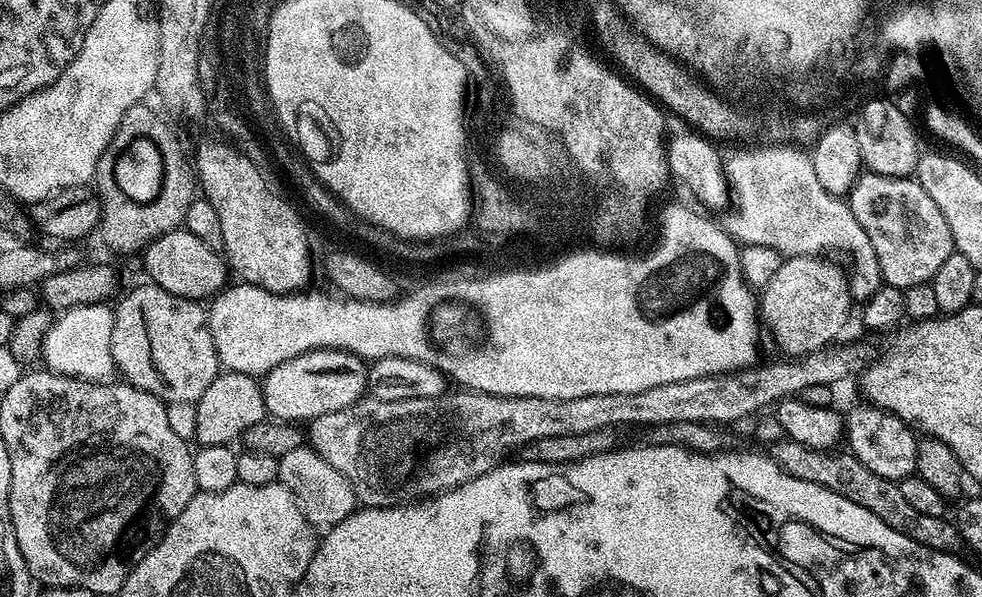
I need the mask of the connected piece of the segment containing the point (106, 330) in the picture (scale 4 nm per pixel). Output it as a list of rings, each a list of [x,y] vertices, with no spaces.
[[[108,304],[78,306],[61,311],[55,317],[44,339],[43,367],[59,376],[73,376],[75,380],[108,382],[116,372],[116,363],[110,350],[114,326],[114,312]]]

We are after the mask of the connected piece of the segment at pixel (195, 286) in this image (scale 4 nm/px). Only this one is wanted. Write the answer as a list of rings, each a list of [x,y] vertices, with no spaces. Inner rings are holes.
[[[183,230],[167,232],[150,242],[142,253],[142,259],[151,283],[187,300],[207,301],[229,283],[230,268],[225,257],[217,249],[206,246],[206,242],[194,238],[194,234]]]

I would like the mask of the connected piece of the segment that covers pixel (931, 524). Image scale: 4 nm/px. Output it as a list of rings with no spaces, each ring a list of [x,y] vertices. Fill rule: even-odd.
[[[780,438],[780,441],[770,449],[770,455],[772,461],[779,468],[785,468],[794,478],[802,478],[802,482],[814,482],[818,486],[826,486],[826,490],[834,490],[834,494],[842,494],[842,498],[850,498],[850,502],[858,502],[858,506],[866,506],[866,510],[870,510],[870,514],[882,518],[882,522],[886,522],[886,526],[890,526],[894,530],[898,530],[898,534],[906,534],[910,538],[914,538],[914,542],[939,552],[956,554],[961,551],[960,532],[951,519],[944,516],[933,518],[931,514],[921,514],[915,506],[910,506],[910,502],[906,502],[897,481],[882,478],[882,474],[874,474],[874,470],[870,470],[870,466],[862,466],[862,462],[858,462],[858,458],[851,452],[847,450],[816,450],[810,446],[802,446],[802,442]]]

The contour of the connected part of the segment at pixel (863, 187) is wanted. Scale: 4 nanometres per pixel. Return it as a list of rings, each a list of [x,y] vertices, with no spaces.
[[[865,171],[857,176],[846,199],[854,218],[858,218],[858,226],[866,230],[867,243],[874,246],[874,254],[878,258],[884,284],[905,289],[929,283],[934,274],[938,274],[942,262],[946,262],[946,258],[950,258],[950,254],[954,251],[950,226],[942,210],[938,210],[934,198],[930,198],[930,194],[922,190],[920,181],[915,178],[880,176],[877,172]]]

